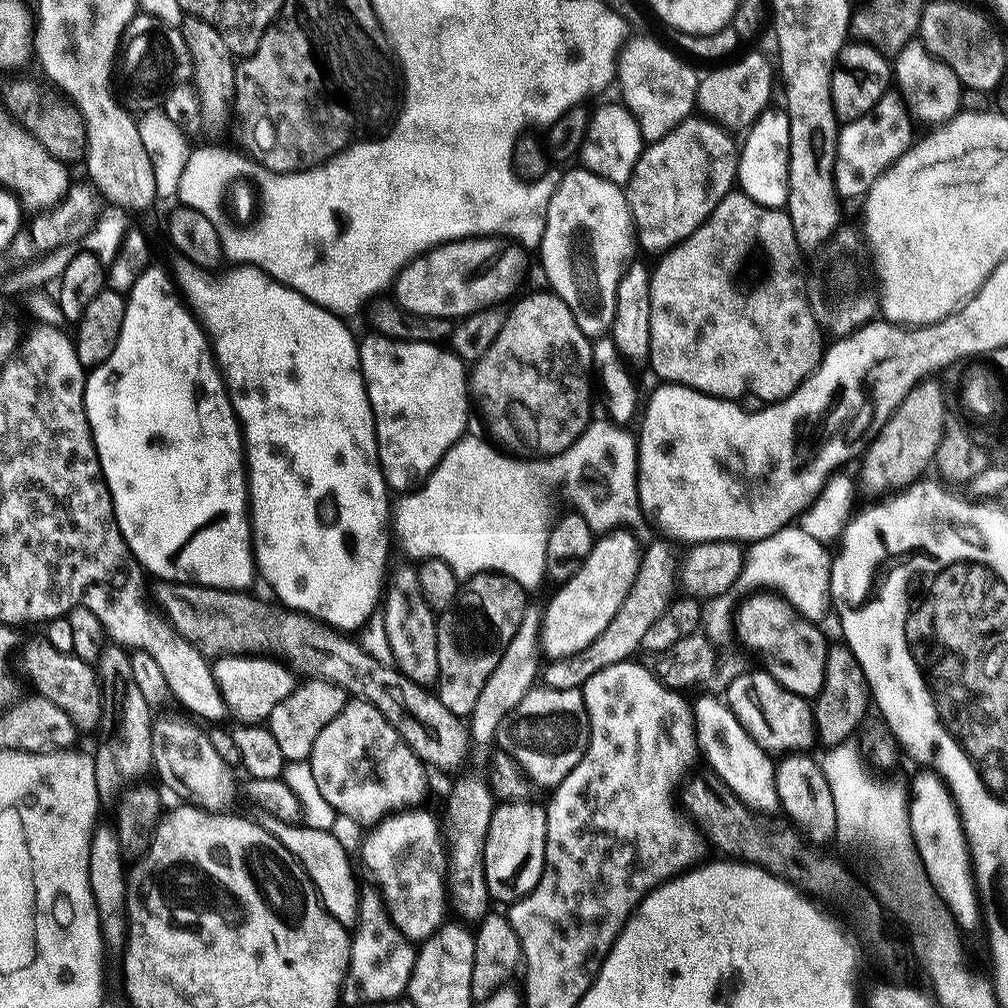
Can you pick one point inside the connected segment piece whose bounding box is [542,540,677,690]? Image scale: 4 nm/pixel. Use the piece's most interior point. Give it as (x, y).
(653, 592)

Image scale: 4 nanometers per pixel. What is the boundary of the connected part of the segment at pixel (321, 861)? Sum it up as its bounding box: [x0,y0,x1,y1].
[262,815,362,926]

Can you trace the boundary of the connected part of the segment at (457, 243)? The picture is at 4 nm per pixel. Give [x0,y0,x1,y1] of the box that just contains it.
[394,238,524,318]

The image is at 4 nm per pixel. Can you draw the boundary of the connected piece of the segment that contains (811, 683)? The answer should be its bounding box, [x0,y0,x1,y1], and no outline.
[734,590,829,698]

